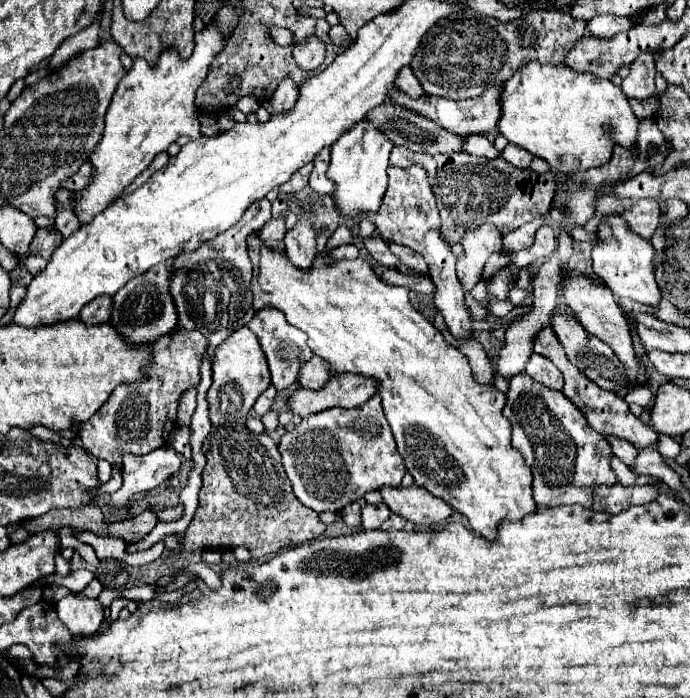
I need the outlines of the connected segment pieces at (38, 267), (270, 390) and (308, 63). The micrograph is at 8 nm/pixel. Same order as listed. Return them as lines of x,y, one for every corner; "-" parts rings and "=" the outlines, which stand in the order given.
39,255
27,257
27,259
23,261
23,267
25,267
25,269
31,273
31,275
41,273
41,271
45,269
45,265
47,265
47,259
43,259
43,257
39,257
=
271,385
271,387
267,387
267,389
265,389
265,393
255,401
255,407
253,407
253,409
255,409
255,413
257,413
259,417
263,417
263,415
271,409
275,395
277,395
277,389
=
315,35
305,37
301,43
295,43
293,59
303,71
311,71
311,69
315,69
315,67
319,67
323,63
323,59
325,59
325,43

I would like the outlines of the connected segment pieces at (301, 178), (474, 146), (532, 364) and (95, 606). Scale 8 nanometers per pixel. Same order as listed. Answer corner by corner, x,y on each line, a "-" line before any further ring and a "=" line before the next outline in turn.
307,163
307,165
303,165
287,183
283,183
281,187
279,187
279,193
295,193
295,191
301,191
305,185
307,185
307,181
309,181
309,175
311,175
311,169
313,169
313,163
=
471,135
471,137
465,137
465,141
467,141
465,151
471,155
479,155
479,157
487,157
487,159
499,157
499,151
495,149
495,145
483,135
=
531,353
523,373
527,373
531,379
543,383
549,389
557,389
557,391
563,389
563,375
561,375
561,371
543,355
=
69,593
57,601
55,611
73,637
89,637
97,633
103,621
103,609
97,599
85,599
75,593

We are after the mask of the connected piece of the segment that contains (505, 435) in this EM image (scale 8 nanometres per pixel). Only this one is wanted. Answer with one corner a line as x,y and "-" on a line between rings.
257,233
247,239
247,245
253,261
251,291
255,297
255,309
273,305
275,309
283,311
291,325
299,327
311,337
309,349
327,361
333,375
355,373
377,383
397,449
417,487
427,489
431,495
443,499
453,511
465,515
471,529
487,541
497,539
497,527
501,521
521,521
525,515
537,511
531,489
531,469
527,467
521,451
513,449
511,425
507,417
503,417
507,395
495,389
493,383
475,381
469,359
447,345
431,321
411,307
407,287
385,283
361,257
355,261
343,259
331,267
325,267
325,257
317,255
313,269
301,271
295,269
283,253
275,253
265,247
263,241
257,239

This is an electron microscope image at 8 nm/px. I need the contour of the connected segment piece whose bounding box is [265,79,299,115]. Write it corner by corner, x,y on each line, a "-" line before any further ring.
283,79
279,89
275,91
273,99
269,99
269,105
265,105
265,109
271,115
291,111
291,107
295,107
295,99
297,97
299,97
299,89
293,85
293,81
291,79

